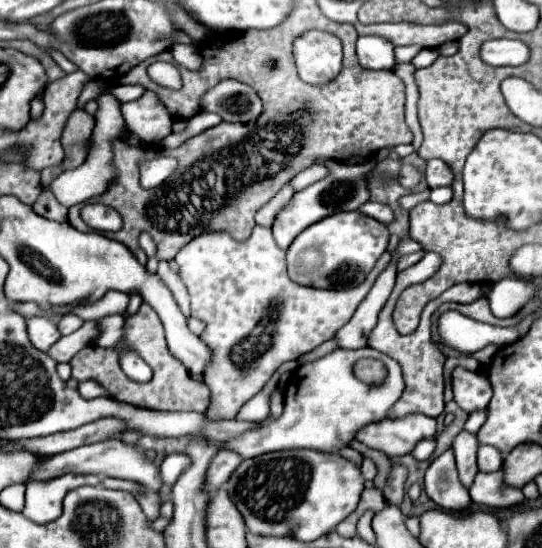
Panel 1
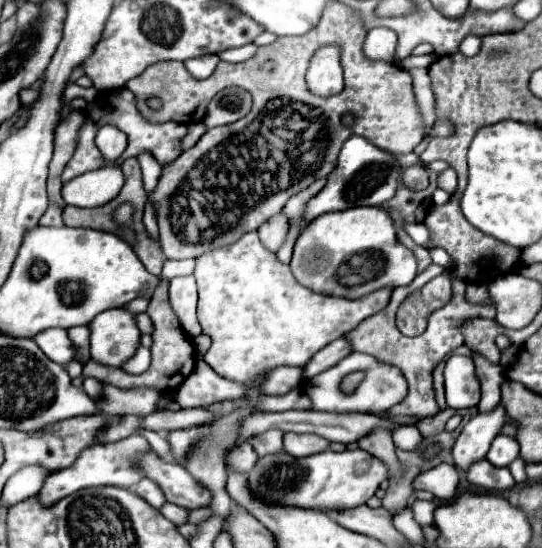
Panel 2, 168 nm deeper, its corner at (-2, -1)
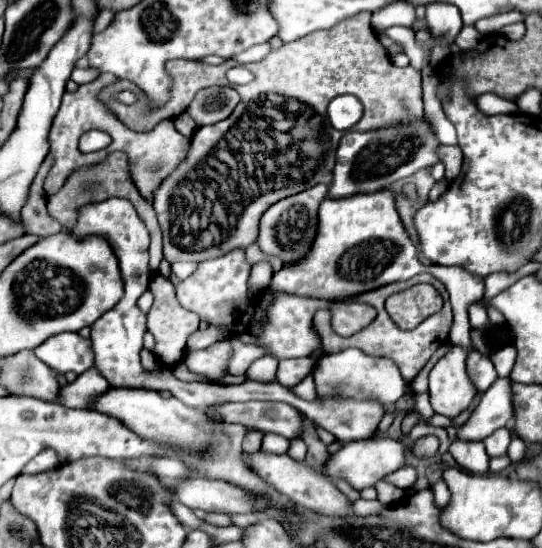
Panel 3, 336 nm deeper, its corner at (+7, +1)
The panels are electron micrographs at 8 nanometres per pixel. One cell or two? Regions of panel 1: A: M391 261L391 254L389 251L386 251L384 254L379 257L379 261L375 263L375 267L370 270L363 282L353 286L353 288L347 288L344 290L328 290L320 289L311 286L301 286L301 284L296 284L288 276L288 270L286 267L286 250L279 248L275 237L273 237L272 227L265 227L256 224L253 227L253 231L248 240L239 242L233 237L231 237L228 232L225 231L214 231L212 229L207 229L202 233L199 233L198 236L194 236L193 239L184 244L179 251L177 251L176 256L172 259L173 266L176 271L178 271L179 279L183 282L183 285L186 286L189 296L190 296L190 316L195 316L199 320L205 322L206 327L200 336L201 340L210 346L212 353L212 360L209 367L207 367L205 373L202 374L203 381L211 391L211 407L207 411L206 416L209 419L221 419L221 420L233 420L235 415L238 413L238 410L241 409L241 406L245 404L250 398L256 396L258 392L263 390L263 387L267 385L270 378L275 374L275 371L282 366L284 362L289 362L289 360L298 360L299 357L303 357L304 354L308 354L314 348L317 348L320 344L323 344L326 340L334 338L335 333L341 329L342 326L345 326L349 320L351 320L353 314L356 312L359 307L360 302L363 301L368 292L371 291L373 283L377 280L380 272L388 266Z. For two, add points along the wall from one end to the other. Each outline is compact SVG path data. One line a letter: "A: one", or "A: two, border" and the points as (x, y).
A: one

